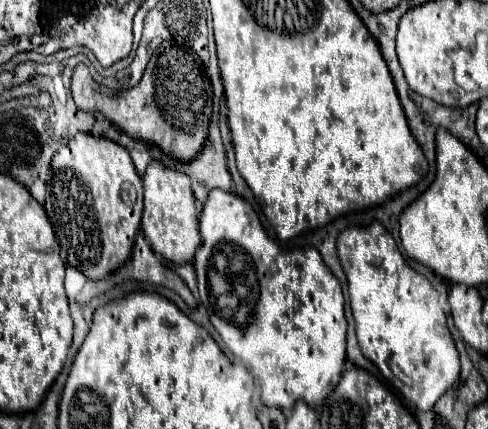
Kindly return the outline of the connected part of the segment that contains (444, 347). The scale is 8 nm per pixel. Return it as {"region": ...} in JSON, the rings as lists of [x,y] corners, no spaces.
{"region":[[[372,222],[368,228],[348,228],[338,236],[338,256],[348,278],[352,314],[356,320],[356,336],[362,354],[372,360],[382,376],[392,382],[402,396],[416,404],[420,410],[432,410],[438,398],[454,386],[460,376],[460,358],[454,346],[452,334],[448,330],[446,314],[438,302],[438,292],[430,282],[406,264],[392,234],[380,224]]]}

